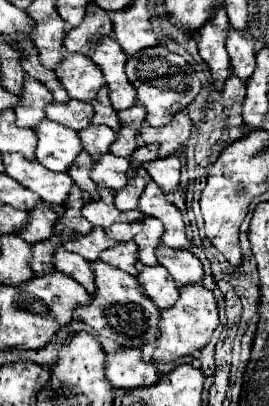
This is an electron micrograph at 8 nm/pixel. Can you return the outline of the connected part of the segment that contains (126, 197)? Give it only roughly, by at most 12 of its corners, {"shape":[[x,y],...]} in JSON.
{"shape":[[142,167],[116,191],[114,205],[120,211],[136,209],[150,181]]}

